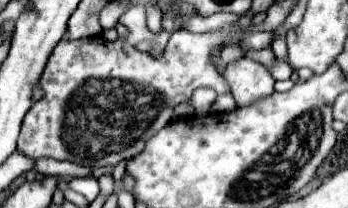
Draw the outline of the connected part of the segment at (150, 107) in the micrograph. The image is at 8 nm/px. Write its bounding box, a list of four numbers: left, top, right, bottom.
[17,24,271,166]

